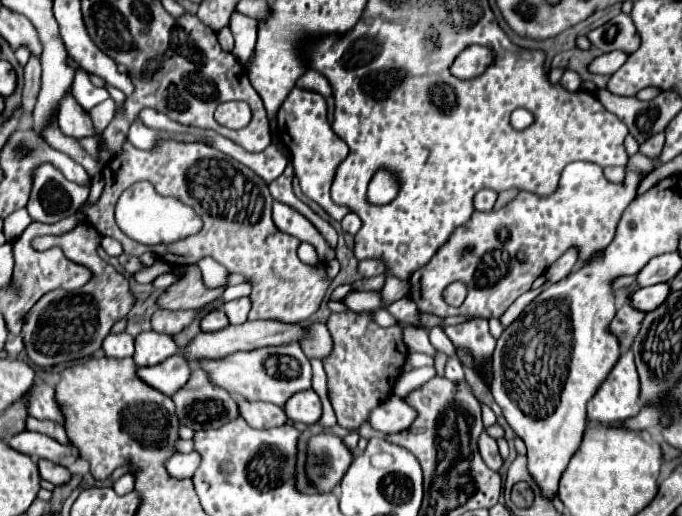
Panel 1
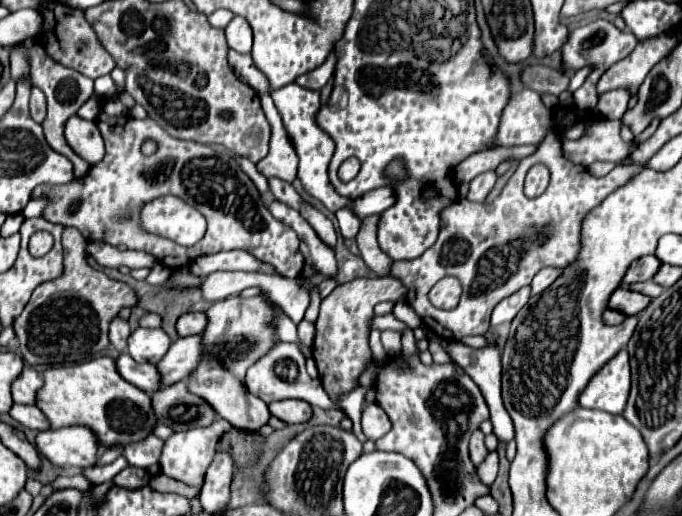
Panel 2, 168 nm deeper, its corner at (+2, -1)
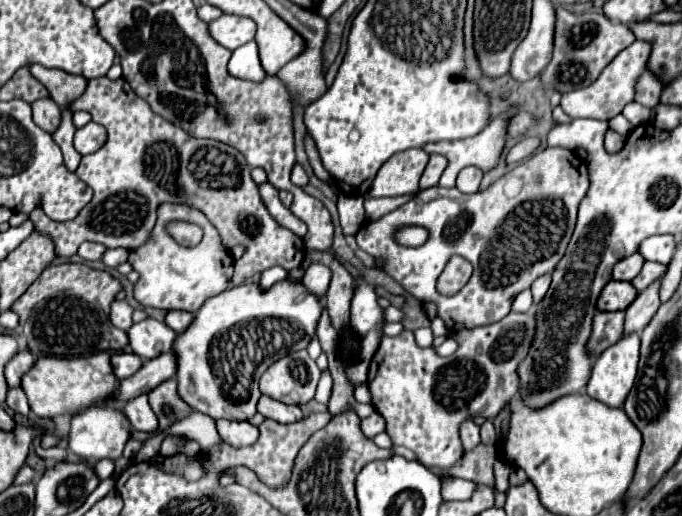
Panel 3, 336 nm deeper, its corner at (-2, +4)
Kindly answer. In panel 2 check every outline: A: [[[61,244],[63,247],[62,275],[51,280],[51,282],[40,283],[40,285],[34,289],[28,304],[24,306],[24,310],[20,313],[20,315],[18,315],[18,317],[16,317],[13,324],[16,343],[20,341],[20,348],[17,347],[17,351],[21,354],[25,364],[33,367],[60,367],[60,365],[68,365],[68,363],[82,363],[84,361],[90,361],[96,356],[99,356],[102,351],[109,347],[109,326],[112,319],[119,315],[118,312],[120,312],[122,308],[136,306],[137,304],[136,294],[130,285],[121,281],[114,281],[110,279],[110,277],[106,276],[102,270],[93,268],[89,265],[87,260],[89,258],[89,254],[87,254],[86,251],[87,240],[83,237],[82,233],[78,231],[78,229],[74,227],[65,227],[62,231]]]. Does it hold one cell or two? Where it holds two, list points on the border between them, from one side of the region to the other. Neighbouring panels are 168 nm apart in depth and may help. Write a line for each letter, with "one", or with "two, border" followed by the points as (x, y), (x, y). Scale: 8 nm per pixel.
A: one

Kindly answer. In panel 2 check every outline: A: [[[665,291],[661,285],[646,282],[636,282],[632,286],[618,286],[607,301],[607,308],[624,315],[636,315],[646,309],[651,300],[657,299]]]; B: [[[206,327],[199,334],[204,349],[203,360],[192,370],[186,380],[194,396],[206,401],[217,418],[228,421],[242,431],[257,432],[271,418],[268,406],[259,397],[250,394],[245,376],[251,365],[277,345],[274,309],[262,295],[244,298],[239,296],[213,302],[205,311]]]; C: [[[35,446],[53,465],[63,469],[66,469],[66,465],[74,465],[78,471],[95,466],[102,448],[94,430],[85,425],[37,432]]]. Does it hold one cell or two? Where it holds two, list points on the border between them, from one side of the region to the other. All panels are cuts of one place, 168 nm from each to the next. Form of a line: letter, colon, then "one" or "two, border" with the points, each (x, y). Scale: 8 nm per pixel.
A: two, border (627, 287), (641, 292), (651, 299)
B: one
C: one

